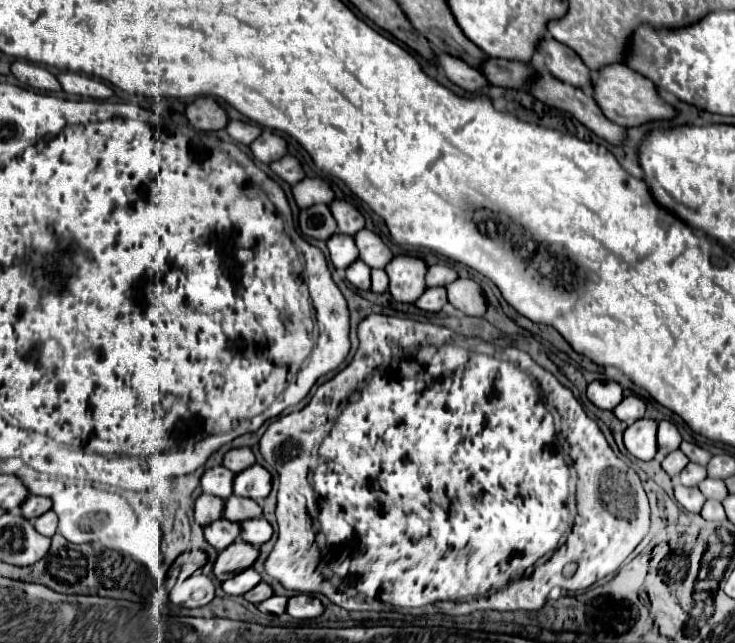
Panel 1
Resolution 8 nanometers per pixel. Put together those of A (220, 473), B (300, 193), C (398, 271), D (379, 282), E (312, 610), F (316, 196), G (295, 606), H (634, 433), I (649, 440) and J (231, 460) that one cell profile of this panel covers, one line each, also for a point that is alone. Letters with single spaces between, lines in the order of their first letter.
A
B F
C
D
E G
H I
J

